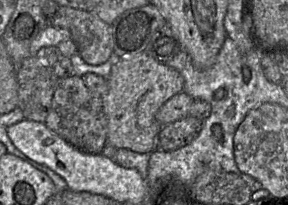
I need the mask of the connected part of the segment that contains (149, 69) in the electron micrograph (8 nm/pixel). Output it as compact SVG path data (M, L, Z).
M147 52L134 57L114 59L107 79L107 90L102 96L103 108L107 118L106 144L116 149L126 148L138 153L151 153L156 149L156 137L163 125L156 120L156 113L171 97L184 89L184 79L174 68L161 64Z

